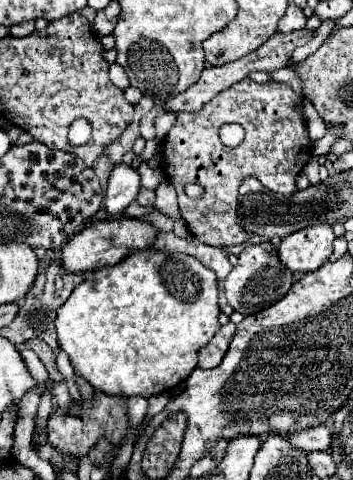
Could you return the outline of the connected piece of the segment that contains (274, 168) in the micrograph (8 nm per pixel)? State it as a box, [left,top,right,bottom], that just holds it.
[161,78,313,248]

